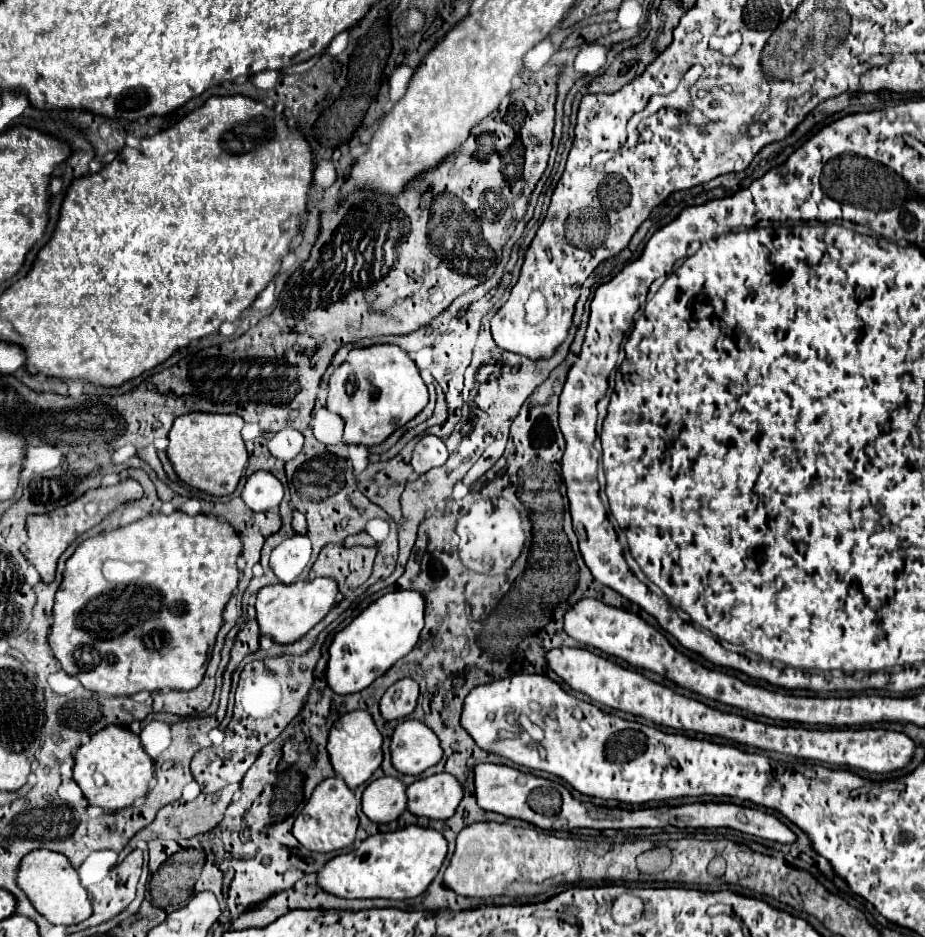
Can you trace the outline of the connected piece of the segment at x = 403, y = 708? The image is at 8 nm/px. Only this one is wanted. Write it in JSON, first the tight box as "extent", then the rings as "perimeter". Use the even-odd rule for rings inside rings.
{"extent":[380,677,418,721],"perimeter":[[[406,677],[388,687],[384,697],[380,699],[380,711],[388,721],[408,717],[416,707],[416,699],[418,699],[418,683]]]}

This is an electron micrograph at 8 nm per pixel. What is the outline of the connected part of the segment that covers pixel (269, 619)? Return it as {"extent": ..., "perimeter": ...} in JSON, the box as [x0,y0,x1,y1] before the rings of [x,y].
{"extent":[256,579,338,643],"perimeter":[[[310,579],[294,581],[290,585],[268,585],[256,595],[256,621],[260,633],[270,637],[274,643],[294,643],[304,637],[326,613],[336,605],[338,587],[332,579]]]}

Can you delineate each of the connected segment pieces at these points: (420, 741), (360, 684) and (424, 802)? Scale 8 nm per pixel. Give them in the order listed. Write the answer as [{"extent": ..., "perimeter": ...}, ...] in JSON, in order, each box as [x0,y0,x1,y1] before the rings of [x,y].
[{"extent":[392,719,444,775],"perimeter":[[[420,719],[402,721],[392,735],[392,765],[400,773],[420,775],[428,767],[436,765],[444,751],[440,739]]]},{"extent":[326,591,424,695],"perimeter":[[[390,591],[370,603],[348,627],[338,631],[328,647],[326,683],[338,695],[366,689],[374,671],[386,673],[398,659],[408,655],[424,627],[424,597],[418,591]]]},{"extent":[406,773,464,819],"perimeter":[[[436,773],[418,779],[408,787],[406,793],[408,809],[414,815],[424,815],[428,819],[452,817],[464,795],[460,781],[450,773]]]}]

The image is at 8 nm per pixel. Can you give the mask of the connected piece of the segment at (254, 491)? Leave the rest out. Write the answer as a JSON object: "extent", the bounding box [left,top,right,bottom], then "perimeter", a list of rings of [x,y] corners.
{"extent":[242,471,284,513],"perimeter":[[[256,471],[246,481],[246,487],[242,491],[242,501],[252,511],[260,513],[260,511],[278,509],[282,495],[284,495],[284,487],[274,475],[266,471]]]}

